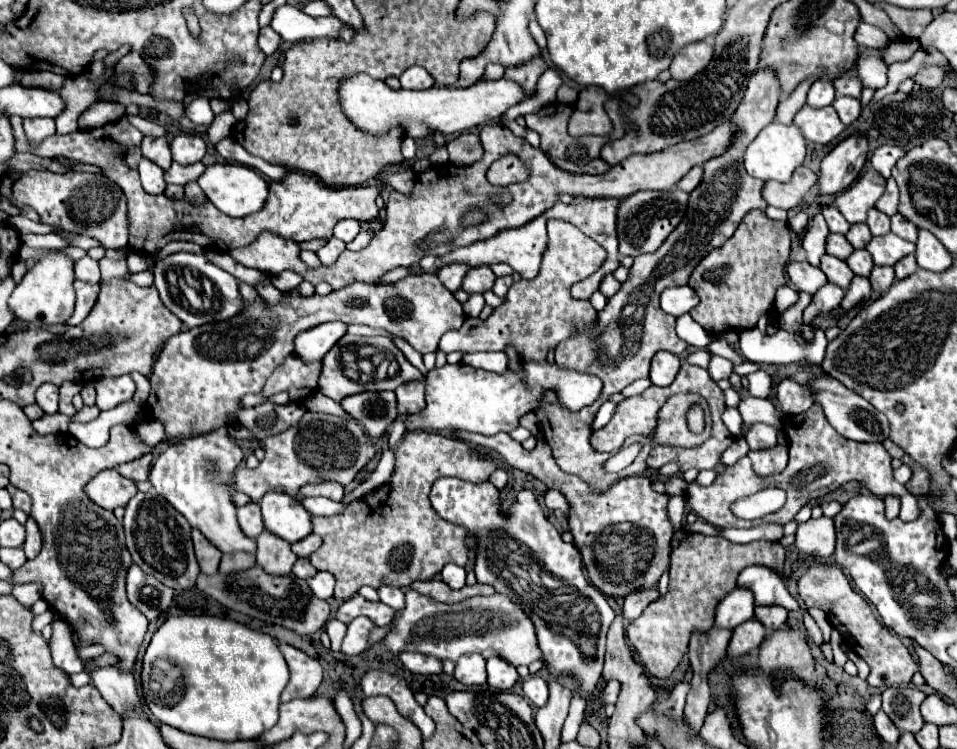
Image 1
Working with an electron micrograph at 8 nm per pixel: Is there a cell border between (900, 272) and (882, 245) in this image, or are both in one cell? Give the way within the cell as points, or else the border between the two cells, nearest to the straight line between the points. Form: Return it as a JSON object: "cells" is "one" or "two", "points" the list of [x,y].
{"cells":"two","points":[[894,267],[895,264],[897,264],[897,262],[901,260],[901,258],[905,258],[905,256],[910,256],[911,254],[915,255]]}

